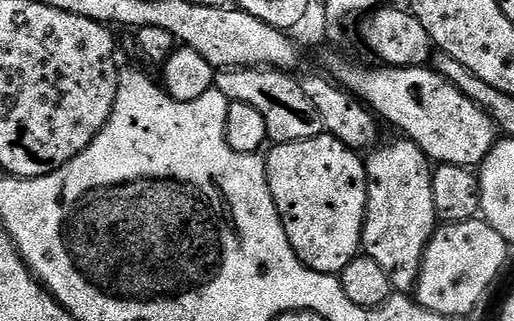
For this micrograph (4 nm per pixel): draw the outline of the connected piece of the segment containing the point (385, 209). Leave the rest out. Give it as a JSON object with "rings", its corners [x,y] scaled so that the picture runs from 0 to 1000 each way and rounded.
{"rings":[[[792,433],[726,461],[712,489],[716,629],[708,660],[706,785],[759,869],[765,903],[794,919],[807,903],[829,769],[852,710],[840,592],[842,505]]]}

